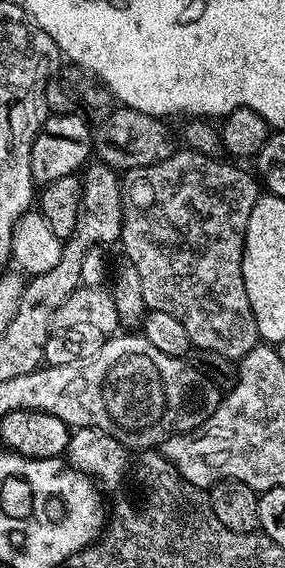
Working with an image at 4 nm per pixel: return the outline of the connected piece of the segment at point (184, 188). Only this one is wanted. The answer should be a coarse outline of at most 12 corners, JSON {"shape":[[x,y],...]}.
{"shape":[[179,148],[121,178],[148,311],[232,360],[256,175]]}

